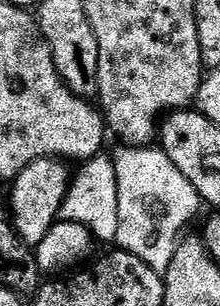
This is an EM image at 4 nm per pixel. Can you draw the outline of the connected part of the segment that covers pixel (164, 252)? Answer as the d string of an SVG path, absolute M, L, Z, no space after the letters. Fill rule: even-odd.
M124 144L116 148L118 150L112 151L111 154L115 177L118 180L119 230L116 245L131 256L139 256L139 260L143 260L147 268L164 276L167 268L171 268L171 256L175 256L177 247L186 233L184 230L189 226L189 221L196 216L197 209L202 209L201 197L197 195L197 190L191 184L191 180L187 180L187 176L179 172L161 148Z

